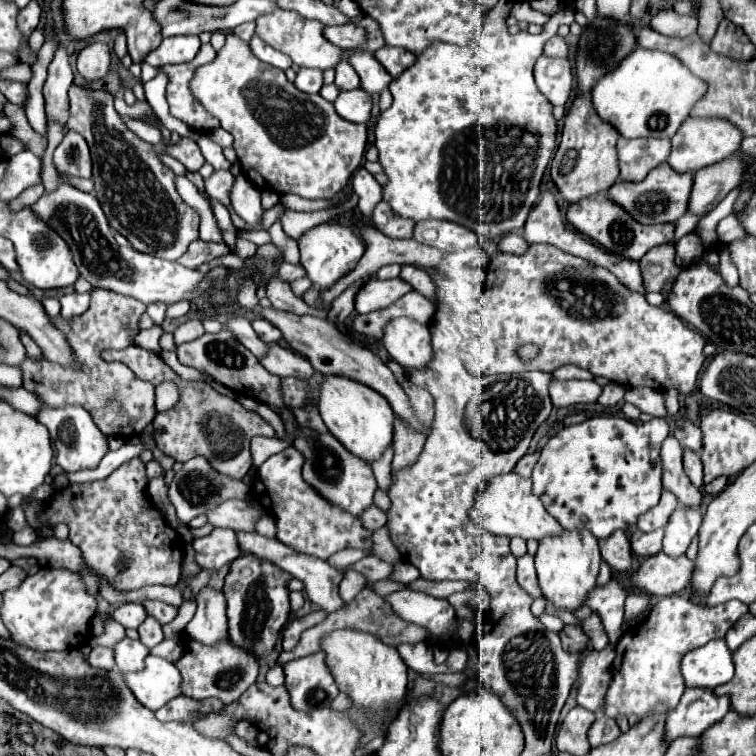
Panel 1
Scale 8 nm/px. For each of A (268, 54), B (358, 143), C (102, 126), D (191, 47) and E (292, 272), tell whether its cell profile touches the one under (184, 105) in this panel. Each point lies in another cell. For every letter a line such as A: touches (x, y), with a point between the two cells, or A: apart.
A: apart
B: touches (197, 98)
C: apart
D: touches (183, 62)
E: apart

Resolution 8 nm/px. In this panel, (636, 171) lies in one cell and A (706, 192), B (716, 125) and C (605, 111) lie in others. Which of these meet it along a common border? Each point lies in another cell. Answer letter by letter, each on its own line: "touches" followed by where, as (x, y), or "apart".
A: apart
B: touches (670, 150)
C: touches (643, 137)

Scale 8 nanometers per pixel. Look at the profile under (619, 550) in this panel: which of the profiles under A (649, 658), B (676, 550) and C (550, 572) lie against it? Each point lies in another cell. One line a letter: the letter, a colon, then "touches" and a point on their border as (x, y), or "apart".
A: apart
B: apart
C: touches (599, 550)

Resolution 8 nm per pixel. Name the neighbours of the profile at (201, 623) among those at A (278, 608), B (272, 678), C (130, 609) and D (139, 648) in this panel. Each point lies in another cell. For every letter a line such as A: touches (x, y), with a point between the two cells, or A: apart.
A: touches (226, 613)
B: apart
C: apart
D: apart

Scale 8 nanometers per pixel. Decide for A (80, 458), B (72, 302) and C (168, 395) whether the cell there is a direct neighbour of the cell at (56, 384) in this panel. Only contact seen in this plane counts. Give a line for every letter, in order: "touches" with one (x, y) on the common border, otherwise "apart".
A: touches (85, 410)
B: touches (79, 315)
C: touches (154, 399)

